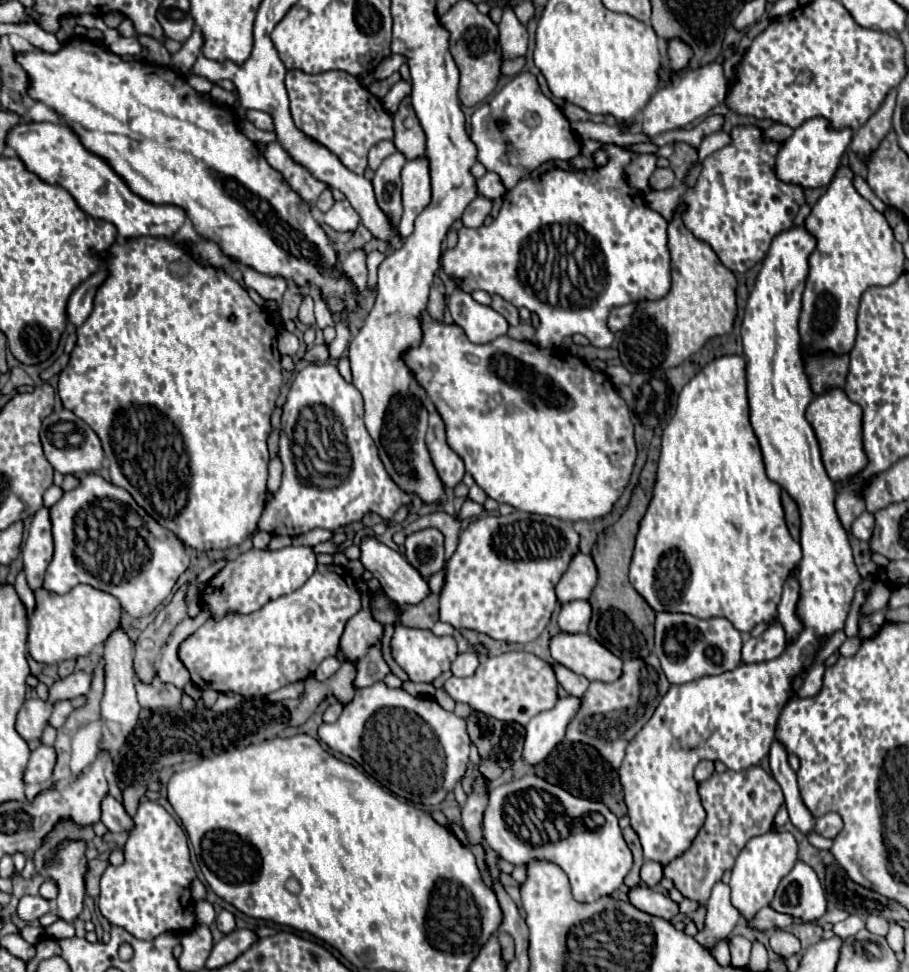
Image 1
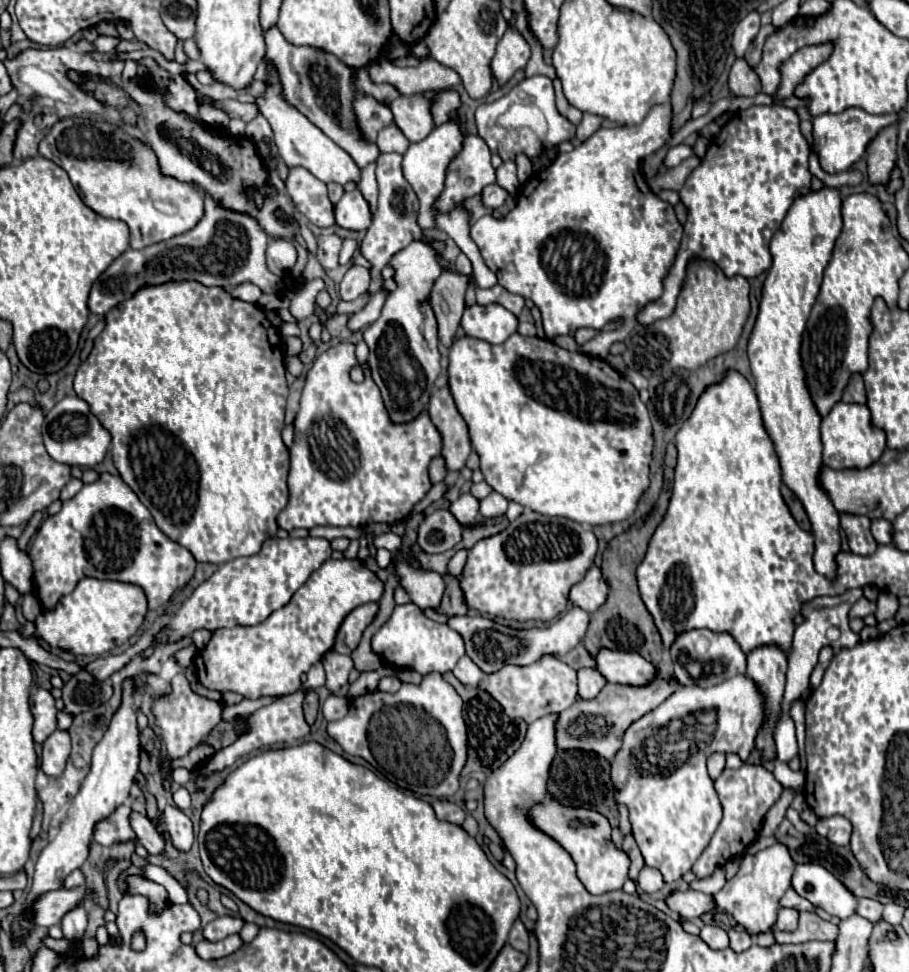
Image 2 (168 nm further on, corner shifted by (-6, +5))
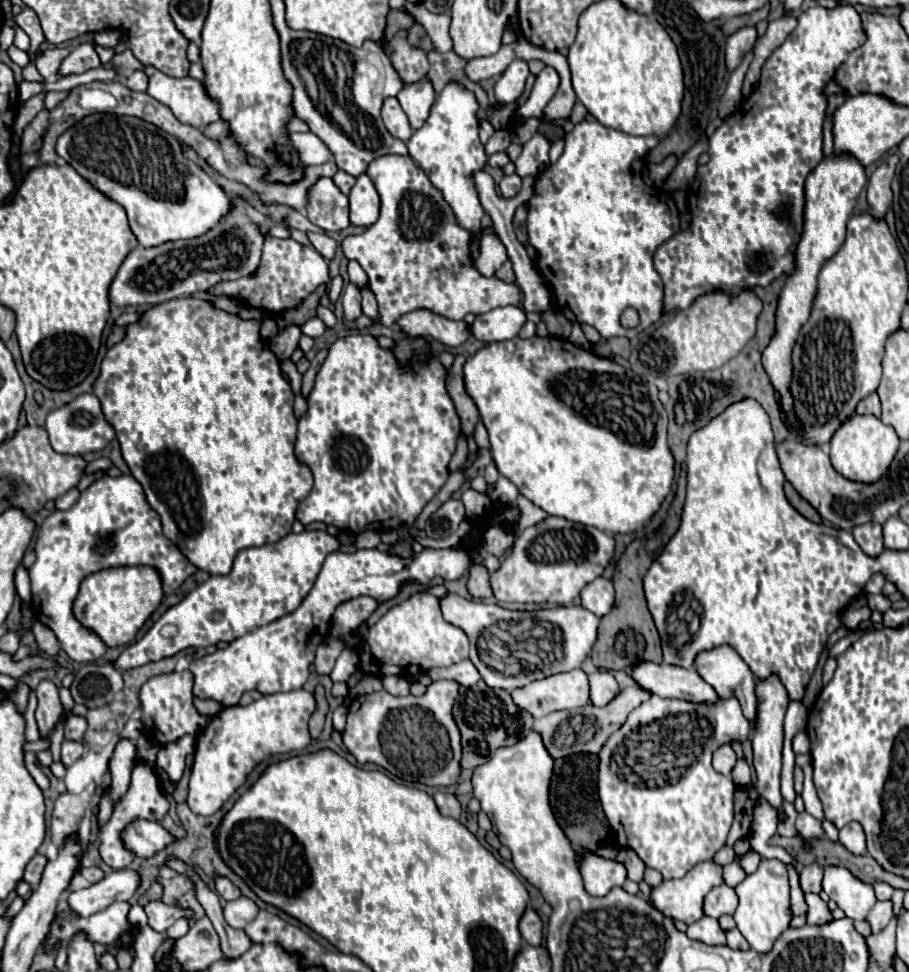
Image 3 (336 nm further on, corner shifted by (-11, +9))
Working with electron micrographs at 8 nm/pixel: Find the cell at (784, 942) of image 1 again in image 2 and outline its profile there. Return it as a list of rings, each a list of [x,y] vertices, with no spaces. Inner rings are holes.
[[[780,908],[776,928],[784,930],[784,932],[794,932],[798,928],[798,912],[790,910],[790,908]]]

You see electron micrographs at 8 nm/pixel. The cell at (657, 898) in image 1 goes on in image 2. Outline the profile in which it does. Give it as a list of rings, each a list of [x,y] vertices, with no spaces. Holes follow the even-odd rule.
[[[686,890],[686,892],[670,892],[670,896],[666,898],[666,906],[672,912],[678,912],[680,918],[684,920],[694,920],[698,916],[702,916],[704,912],[714,908],[712,896],[706,896],[702,892],[694,892],[694,890]]]

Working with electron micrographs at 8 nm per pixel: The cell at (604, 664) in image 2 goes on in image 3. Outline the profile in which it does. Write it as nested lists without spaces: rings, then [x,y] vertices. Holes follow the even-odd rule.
[[[647,662],[633,668],[631,674],[645,690],[663,698],[679,698],[693,704],[715,704],[719,700],[713,686],[707,684],[697,670]]]

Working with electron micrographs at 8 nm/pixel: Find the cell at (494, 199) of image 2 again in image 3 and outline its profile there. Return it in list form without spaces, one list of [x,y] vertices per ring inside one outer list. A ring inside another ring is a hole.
[[[517,174],[503,176],[499,188],[501,188],[501,194],[503,194],[505,198],[513,198],[513,196],[519,192],[519,188],[521,188],[521,178],[519,178]]]

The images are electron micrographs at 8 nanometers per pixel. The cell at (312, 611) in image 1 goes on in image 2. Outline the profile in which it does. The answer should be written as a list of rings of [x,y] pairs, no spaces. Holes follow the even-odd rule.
[[[330,558],[294,592],[288,604],[274,610],[260,624],[218,628],[194,660],[198,680],[210,690],[232,690],[250,700],[292,694],[300,690],[302,674],[334,648],[344,618],[366,602],[378,602],[382,592],[384,584],[358,558]]]

